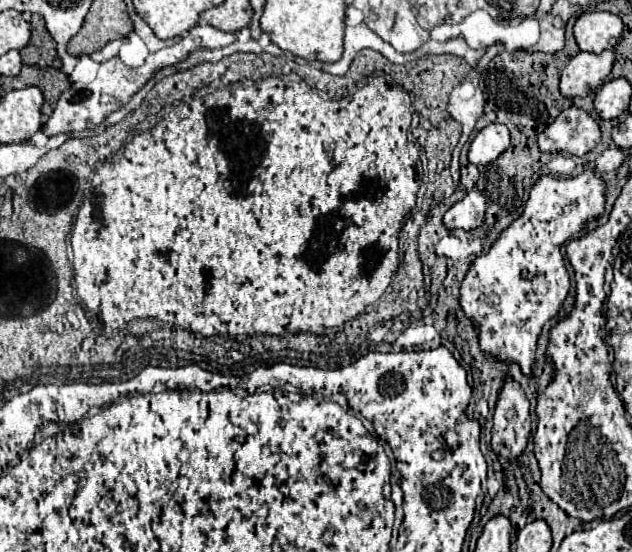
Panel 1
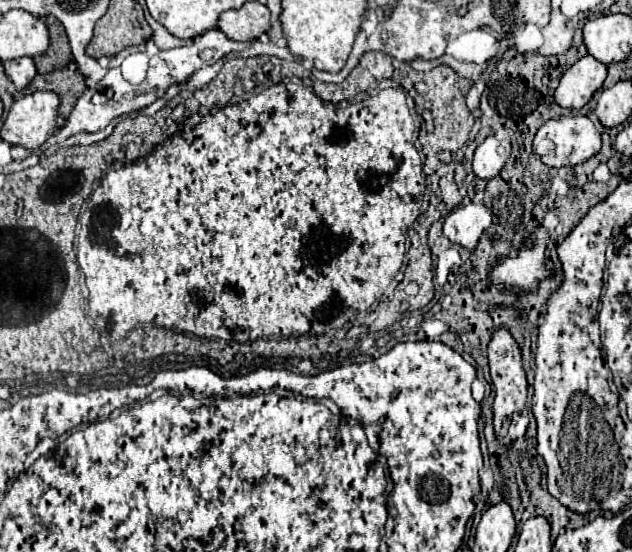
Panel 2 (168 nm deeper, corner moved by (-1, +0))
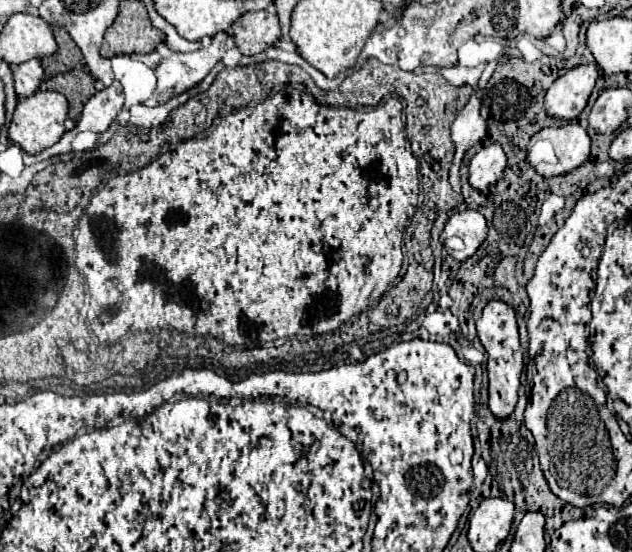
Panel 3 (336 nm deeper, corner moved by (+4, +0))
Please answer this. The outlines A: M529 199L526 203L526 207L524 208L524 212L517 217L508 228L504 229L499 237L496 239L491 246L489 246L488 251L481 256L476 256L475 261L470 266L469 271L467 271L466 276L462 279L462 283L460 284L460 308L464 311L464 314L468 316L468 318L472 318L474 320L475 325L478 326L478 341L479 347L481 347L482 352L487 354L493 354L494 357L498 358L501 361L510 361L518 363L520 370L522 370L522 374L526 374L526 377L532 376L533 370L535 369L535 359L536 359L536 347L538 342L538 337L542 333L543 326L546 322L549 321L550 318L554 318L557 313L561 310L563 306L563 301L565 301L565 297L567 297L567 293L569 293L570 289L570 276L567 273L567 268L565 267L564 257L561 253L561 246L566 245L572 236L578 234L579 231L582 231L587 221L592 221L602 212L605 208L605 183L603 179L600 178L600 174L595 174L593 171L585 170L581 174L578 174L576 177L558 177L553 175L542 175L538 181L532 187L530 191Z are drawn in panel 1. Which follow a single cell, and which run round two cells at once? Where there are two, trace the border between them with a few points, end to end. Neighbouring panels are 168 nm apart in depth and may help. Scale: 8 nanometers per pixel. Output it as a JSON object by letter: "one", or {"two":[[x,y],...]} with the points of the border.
{"A":"one"}

